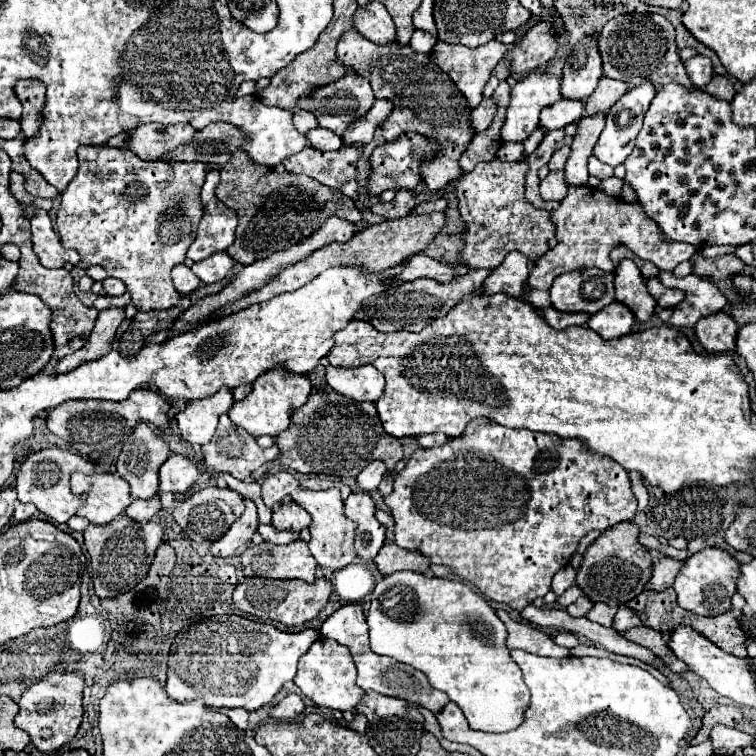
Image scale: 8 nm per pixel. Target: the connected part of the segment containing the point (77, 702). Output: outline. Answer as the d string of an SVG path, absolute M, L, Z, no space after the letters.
M51 672L37 684L33 684L19 700L19 714L15 716L15 726L25 730L31 736L31 742L35 748L43 754L55 752L69 744L73 736L77 734L77 728L81 724L83 708L81 708L81 696L83 696L83 674L81 672Z

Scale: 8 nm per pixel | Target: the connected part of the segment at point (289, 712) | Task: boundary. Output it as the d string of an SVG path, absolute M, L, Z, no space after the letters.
M287 694L277 706L271 708L269 716L275 720L293 720L303 712L303 700L297 694Z

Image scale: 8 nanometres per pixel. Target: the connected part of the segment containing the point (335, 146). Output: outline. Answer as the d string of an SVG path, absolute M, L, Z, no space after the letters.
M313 128L311 132L307 132L307 138L317 150L339 150L343 146L343 140L335 132L325 128Z

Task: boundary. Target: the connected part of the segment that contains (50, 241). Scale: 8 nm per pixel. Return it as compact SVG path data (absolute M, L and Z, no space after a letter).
M36 208L35 216L30 220L33 232L33 248L45 268L61 268L65 264L79 264L81 256L75 250L63 248L59 236L52 228L48 212Z

